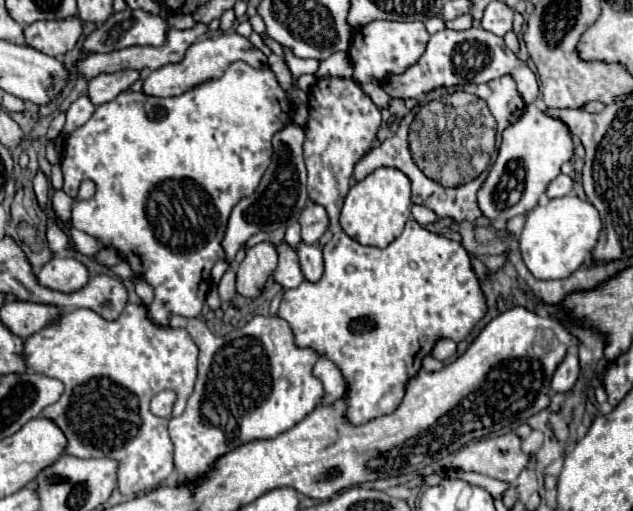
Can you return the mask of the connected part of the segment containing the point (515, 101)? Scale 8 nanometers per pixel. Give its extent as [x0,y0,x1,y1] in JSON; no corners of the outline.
[474,76,526,154]

